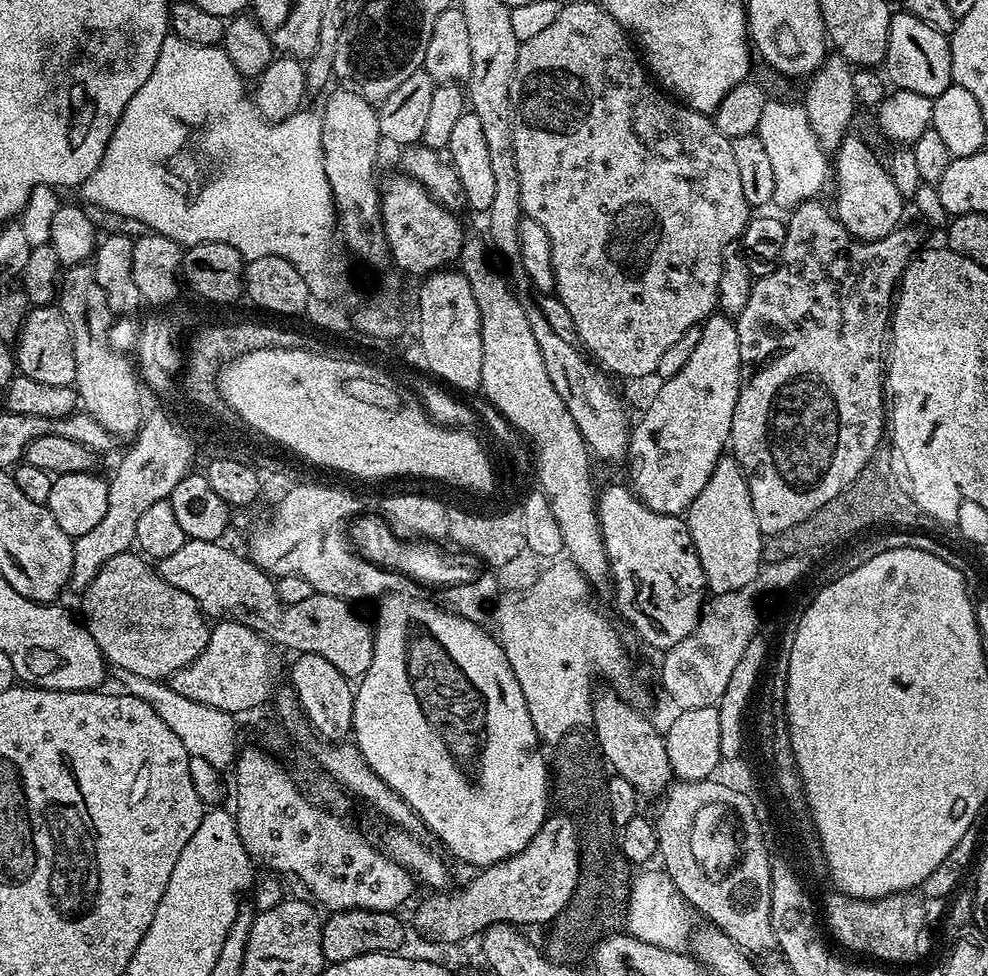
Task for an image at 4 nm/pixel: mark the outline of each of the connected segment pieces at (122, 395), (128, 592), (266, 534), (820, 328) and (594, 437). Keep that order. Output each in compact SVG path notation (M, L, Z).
M87 263L71 265L63 273L58 285L58 307L72 328L74 370L76 371L74 387L83 411L90 413L112 437L135 437L146 419L144 400L140 397L142 381L134 364L124 364L124 360L120 360L120 356L112 356L112 348L108 348L110 302L106 302L106 290L102 290L102 286L98 286L98 278L94 278L94 270Z
M129 550L110 558L110 562L106 562L102 570L98 570L90 586L84 589L82 599L82 623L94 638L94 642L98 642L100 653L111 667L121 667L146 679L164 682L176 671L189 667L206 650L210 624L194 598L170 586L170 582L166 582L166 578L162 578L159 571L135 551Z
M300 482L280 500L269 524L252 536L250 559L273 578L304 576L313 593L321 592L349 602L372 600L389 591L389 573L366 561L349 539L350 521L357 515L356 500L340 488Z
M819 199L807 200L791 209L789 216L792 217L787 217L786 220L786 238L780 255L780 263L770 274L759 277L753 283L746 306L742 306L740 315L735 317L738 346L744 344L744 354L740 357L741 365L746 360L768 360L768 364L764 364L764 368L760 368L760 372L752 376L752 384L741 383L740 385L738 402L734 406L732 419L730 452L749 485L751 502L756 500L756 496L760 496L760 500L768 500L768 504L756 504L754 514L758 518L761 535L770 538L801 524L812 512L842 493L842 490L858 478L858 474L866 466L870 456L874 454L875 448L879 446L884 436L886 415L886 401L883 396L881 375L879 375L880 342L890 336L894 293L897 291L900 277L907 270L909 260L913 259L922 248L919 230L907 228L907 226L895 228L890 234L886 234L886 238L855 240L846 230L846 226L842 226L842 222L836 218L835 211L829 205L827 208L820 203Z
M539 307L528 308L530 330L534 330L534 339L538 341L538 350L542 350L542 362L546 362L546 374L550 374L550 382L554 382L554 390L558 390L562 402L566 402L566 410L570 410L570 418L574 418L574 426L588 443L588 451L600 460L624 460L628 454L628 437L630 435L630 419L622 401L616 397L614 389L608 385L608 379L576 344L565 342L550 327L550 322L540 313Z

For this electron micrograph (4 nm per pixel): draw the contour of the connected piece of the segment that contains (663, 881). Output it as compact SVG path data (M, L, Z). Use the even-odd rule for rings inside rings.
M652 870L641 871L644 873L641 876L639 873L630 885L626 913L627 931L647 944L653 944L671 952L684 952L694 935L693 913L685 900L680 897L679 890L674 886L667 872L648 871Z

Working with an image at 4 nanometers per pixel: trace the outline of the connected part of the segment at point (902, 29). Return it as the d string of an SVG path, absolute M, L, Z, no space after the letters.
M907 10L897 11L890 22L890 38L882 68L887 79L891 83L893 80L896 83L893 85L899 91L935 98L953 83L952 46L949 37L926 26L926 22L914 18L914 14L910 14Z

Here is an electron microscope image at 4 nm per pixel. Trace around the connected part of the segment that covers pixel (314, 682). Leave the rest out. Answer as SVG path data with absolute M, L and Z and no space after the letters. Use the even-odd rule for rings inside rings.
M301 652L295 657L292 664L292 688L296 691L295 703L300 705L300 711L312 725L315 735L325 742L344 742L352 736L352 719L354 718L354 688L349 677L342 674L322 654Z

